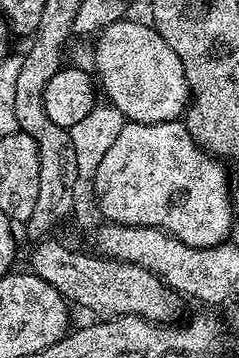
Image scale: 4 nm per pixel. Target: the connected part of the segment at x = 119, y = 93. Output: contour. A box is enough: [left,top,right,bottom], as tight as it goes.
[93,20,192,125]

